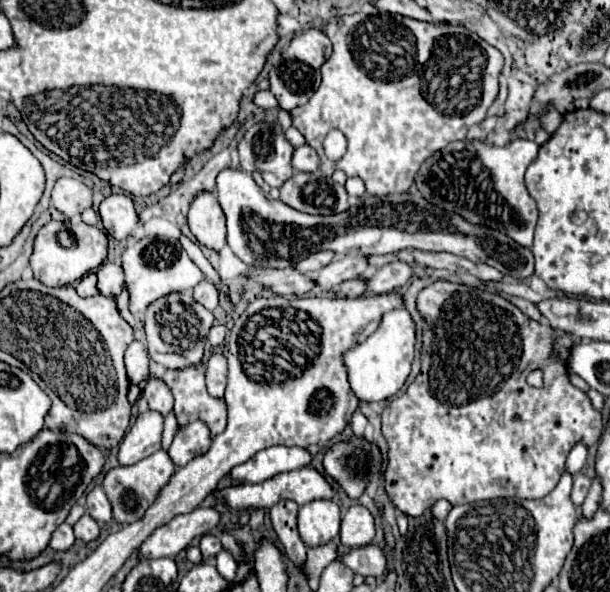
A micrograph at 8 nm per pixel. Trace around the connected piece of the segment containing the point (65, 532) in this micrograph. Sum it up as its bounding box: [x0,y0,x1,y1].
[50,522,76,552]

